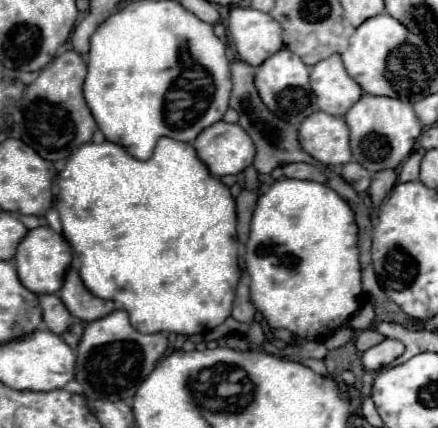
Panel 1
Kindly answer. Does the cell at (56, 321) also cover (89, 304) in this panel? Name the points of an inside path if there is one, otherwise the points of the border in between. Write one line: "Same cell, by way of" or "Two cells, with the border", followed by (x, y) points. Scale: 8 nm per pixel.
Two cells, with the border (58, 294), (60, 295), (60, 298), (64, 301), (65, 307), (69, 310), (69, 313), (72, 313), (72, 316), (75, 319)

